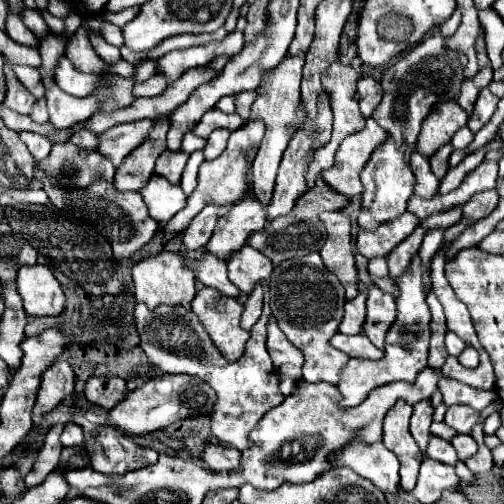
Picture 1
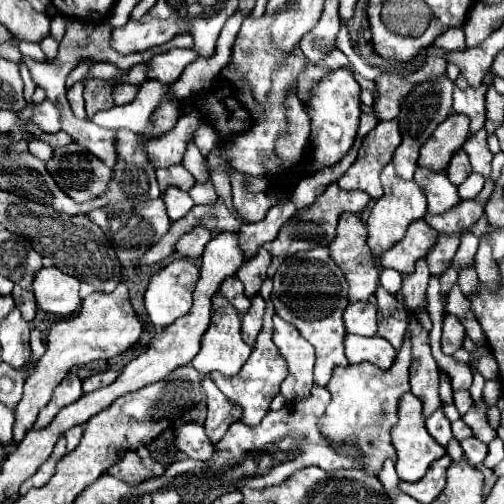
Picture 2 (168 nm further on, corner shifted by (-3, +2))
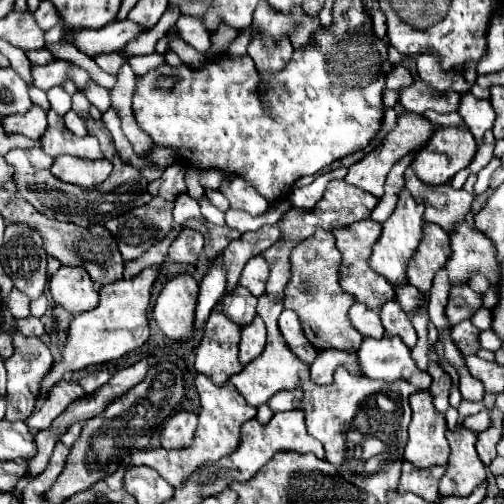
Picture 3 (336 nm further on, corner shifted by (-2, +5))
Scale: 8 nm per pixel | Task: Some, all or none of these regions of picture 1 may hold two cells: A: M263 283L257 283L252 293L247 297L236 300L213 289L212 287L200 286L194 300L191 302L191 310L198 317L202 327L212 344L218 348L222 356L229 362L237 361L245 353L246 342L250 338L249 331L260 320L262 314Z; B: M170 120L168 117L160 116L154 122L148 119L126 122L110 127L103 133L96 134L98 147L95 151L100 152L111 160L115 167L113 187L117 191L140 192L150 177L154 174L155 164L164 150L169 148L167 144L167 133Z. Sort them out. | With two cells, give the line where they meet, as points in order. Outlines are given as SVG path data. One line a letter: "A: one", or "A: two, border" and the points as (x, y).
A: two, border (243, 301), (240, 325), (248, 332)
B: two, border (153, 122), (143, 141), (115, 168)

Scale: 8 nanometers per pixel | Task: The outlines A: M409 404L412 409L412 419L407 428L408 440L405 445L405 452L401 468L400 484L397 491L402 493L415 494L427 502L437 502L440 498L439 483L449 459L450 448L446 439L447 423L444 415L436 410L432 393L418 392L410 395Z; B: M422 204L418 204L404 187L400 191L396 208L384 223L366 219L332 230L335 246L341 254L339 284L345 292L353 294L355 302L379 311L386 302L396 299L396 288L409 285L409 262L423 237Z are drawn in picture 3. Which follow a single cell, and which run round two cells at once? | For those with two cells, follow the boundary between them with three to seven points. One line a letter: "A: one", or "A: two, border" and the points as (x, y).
A: two, border (405, 461), (407, 460), (417, 467), (425, 468), (433, 465), (444, 467)
B: two, border (382, 223), (381, 233), (373, 245), (368, 262), (377, 273), (395, 288)

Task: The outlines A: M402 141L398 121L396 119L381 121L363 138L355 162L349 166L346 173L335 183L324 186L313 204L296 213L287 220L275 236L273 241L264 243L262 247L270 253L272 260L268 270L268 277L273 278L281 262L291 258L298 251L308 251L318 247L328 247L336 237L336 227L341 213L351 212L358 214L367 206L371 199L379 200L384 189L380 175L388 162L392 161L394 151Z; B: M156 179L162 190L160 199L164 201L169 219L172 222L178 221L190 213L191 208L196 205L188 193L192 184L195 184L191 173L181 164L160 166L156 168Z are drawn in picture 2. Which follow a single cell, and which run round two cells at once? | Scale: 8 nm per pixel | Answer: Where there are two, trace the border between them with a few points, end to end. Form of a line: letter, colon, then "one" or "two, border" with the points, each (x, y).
A: two, border (336, 181), (345, 190), (362, 190), (370, 199)
B: two, border (162, 190), (167, 185), (172, 185), (188, 191)

